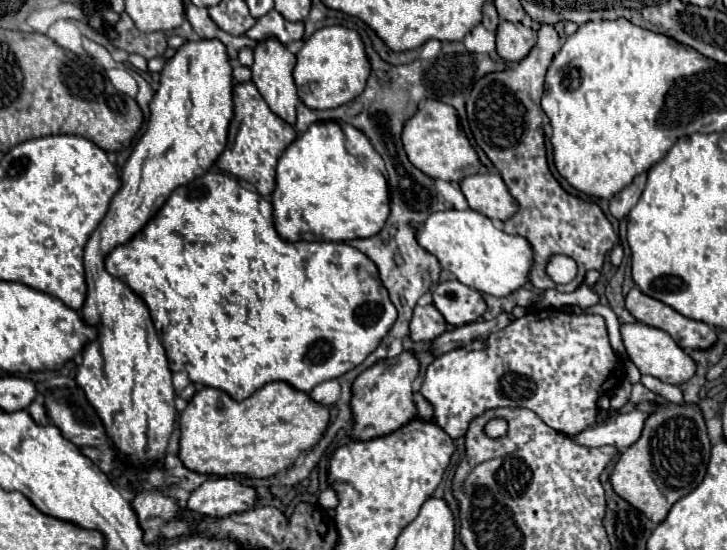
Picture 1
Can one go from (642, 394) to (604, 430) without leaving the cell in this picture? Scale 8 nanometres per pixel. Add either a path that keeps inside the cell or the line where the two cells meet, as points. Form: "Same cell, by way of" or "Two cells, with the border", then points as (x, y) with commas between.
Two cells, with the border (617, 413), (619, 415), (624, 415), (625, 413), (630, 413), (631, 411), (634, 411), (635, 409), (641, 407)

